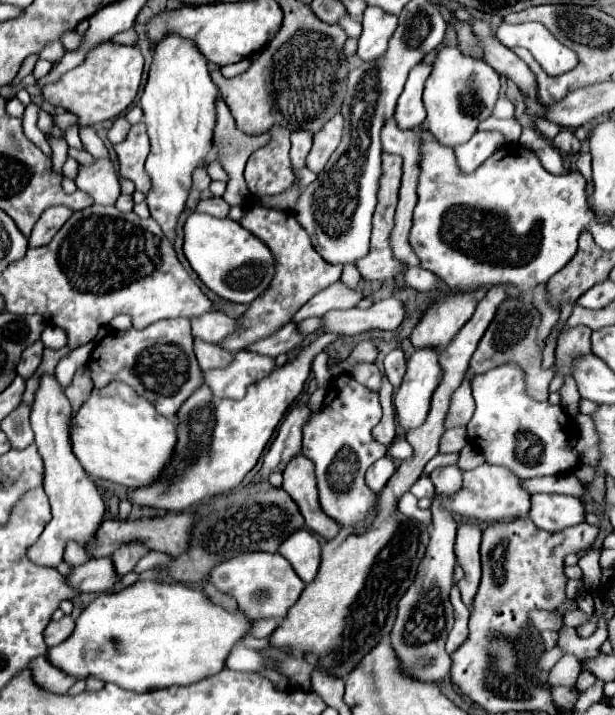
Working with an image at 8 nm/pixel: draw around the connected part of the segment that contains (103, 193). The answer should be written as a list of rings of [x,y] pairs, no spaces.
[[[107,157],[95,159],[91,165],[79,165],[75,185],[77,189],[89,193],[99,205],[115,205],[121,193],[119,179]]]

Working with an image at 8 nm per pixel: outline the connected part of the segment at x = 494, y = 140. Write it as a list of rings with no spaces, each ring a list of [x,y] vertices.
[[[477,131],[467,143],[455,147],[457,163],[463,173],[473,173],[487,157],[491,157],[501,145],[505,145],[505,139],[497,131]]]

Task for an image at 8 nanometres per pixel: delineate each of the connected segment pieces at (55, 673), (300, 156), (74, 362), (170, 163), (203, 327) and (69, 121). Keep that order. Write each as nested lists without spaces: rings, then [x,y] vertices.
[[[47,655],[33,659],[31,667],[33,667],[35,683],[39,683],[43,689],[51,693],[67,693],[69,687],[77,681],[75,677],[69,677],[67,673],[61,673],[59,669],[55,669],[55,665],[47,659]]]
[[[295,131],[291,133],[291,163],[295,163],[297,169],[305,167],[305,157],[311,149],[311,133],[307,131]]]
[[[91,341],[91,343],[83,345],[83,347],[73,349],[67,357],[63,357],[63,359],[59,361],[59,365],[57,365],[55,373],[57,373],[57,379],[59,379],[59,383],[61,383],[63,387],[67,387],[67,385],[71,383],[71,379],[73,379],[75,371],[77,371],[83,363],[87,363],[87,361],[89,361],[93,347],[95,347],[95,341]]]
[[[165,35],[155,51],[147,73],[147,85],[141,95],[143,121],[151,139],[151,153],[145,169],[151,175],[153,187],[147,195],[151,217],[161,225],[163,233],[173,239],[177,217],[181,215],[189,189],[191,173],[199,167],[213,149],[215,127],[215,97],[217,85],[207,71],[207,59],[191,39],[179,35]]]
[[[209,311],[201,317],[193,317],[191,327],[193,327],[193,337],[201,337],[203,341],[209,343],[219,343],[221,339],[225,339],[235,331],[235,319],[219,311]]]
[[[63,111],[63,113],[55,113],[55,115],[53,115],[53,123],[55,123],[59,129],[67,129],[67,127],[75,125],[77,119],[75,119],[75,115],[71,115],[69,111]]]

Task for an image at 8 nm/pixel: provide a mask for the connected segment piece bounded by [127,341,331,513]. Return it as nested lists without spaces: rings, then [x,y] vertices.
[[[313,341],[309,347],[301,349],[295,361],[249,385],[245,397],[237,401],[221,399],[217,403],[211,389],[201,385],[177,411],[177,445],[169,465],[165,465],[161,477],[157,477],[153,485],[127,489],[127,499],[139,507],[181,513],[199,505],[205,497],[219,495],[241,485],[245,475],[257,465],[277,423],[303,391],[311,371],[311,361],[319,351],[329,347],[329,343],[331,341]]]

